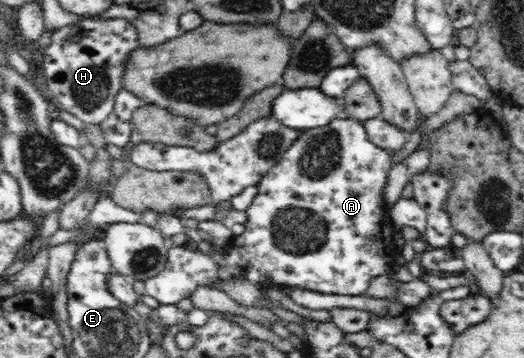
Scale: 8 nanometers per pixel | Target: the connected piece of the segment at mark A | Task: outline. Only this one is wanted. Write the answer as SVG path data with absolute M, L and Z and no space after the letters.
M333 118L327 125L311 128L300 132L297 139L283 151L280 160L261 178L256 185L257 195L253 199L251 206L247 207L245 229L242 234L236 235L231 240L231 245L223 247L222 252L211 250L210 253L203 253L200 250L191 250L185 246L169 246L168 258L163 268L155 277L144 281L144 295L155 297L160 304L175 305L181 299L190 297L191 293L197 287L215 287L217 281L231 281L231 279L247 279L249 283L260 285L262 287L298 287L299 289L308 289L326 294L337 295L363 295L370 286L370 281L374 277L387 274L396 263L396 255L400 253L397 247L393 247L394 227L393 221L389 216L387 204L383 202L383 188L387 183L388 173L394 164L390 156L390 151L377 147L371 143L369 135L366 134L366 128L359 122L353 120Z

